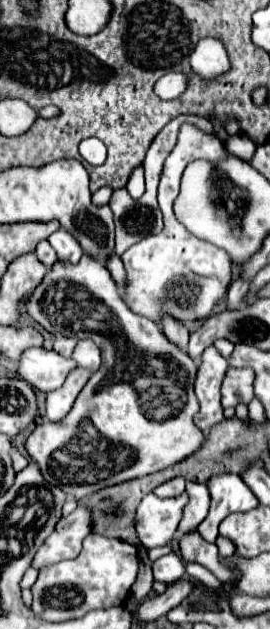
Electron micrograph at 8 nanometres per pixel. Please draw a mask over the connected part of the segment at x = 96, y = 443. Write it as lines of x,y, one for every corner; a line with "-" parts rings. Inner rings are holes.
83,254
77,264
57,260
43,278
43,282
27,298
25,312
53,336
87,334
87,338
91,338
103,354
101,368
79,392
79,398
75,400
75,406
71,408
67,418
57,424
43,422
27,438
27,452
39,464
41,474
47,482
59,486
63,492
73,494
79,500
101,488
115,486
125,480
147,476
167,466
173,466
183,458
191,456
203,444
203,432
193,424
193,416
197,414
197,398
193,392
197,374
195,362
185,350
179,350
175,344
171,344
153,320
133,314
127,308
109,270
103,264
95,262
95,258
-
119,364
127,366
127,380
133,380
135,388
131,386
131,382
117,378
-
139,380
151,380
151,386
139,390
137,394

